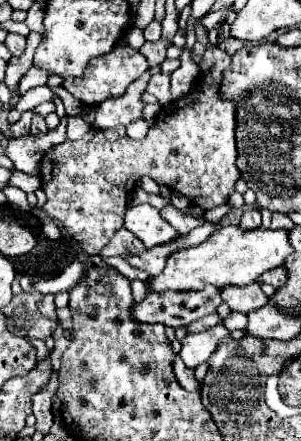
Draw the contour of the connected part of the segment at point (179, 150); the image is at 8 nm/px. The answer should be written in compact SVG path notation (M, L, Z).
M200 20L194 22L194 32L196 32L196 42L206 46L204 56L200 60L198 88L192 90L188 96L176 100L174 104L170 102L170 104L162 106L162 110L160 110L158 118L154 120L154 126L150 128L146 138L132 140L130 136L122 136L118 140L108 142L100 128L90 128L80 140L66 140L42 154L40 176L42 176L42 190L48 196L44 210L68 234L72 234L88 254L98 254L100 248L112 238L112 234L118 228L122 228L128 192L132 192L134 182L141 180L142 176L150 177L158 184L168 186L170 190L188 196L194 204L202 206L204 210L226 204L230 192L234 190L236 180L240 178L240 172L236 166L238 152L236 152L236 132L234 132L236 108L234 108L232 100L224 100L220 96L222 72L226 70L226 66L230 66L232 56L208 42L208 32Z

